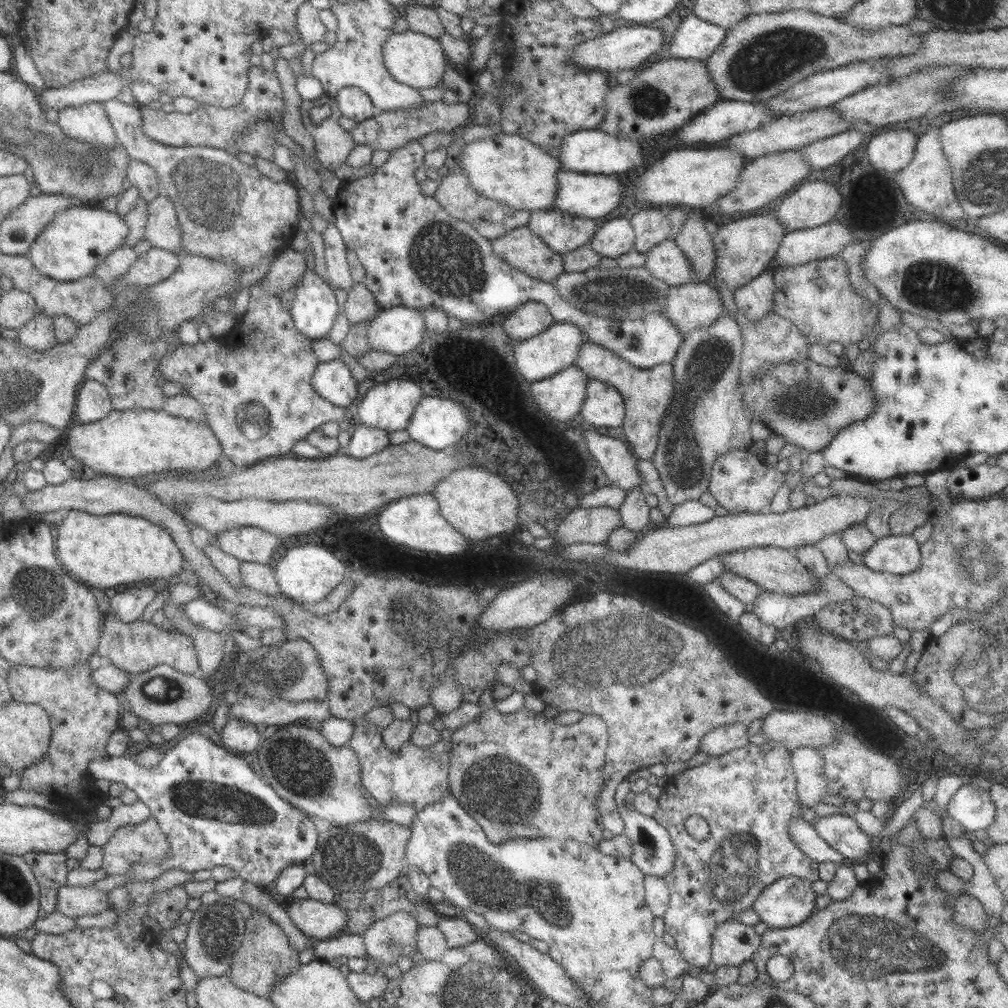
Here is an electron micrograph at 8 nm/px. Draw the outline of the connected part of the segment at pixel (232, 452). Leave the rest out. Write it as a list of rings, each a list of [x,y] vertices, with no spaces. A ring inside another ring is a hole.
[[[255,281],[248,286],[248,303],[246,310],[239,316],[239,320],[234,321],[234,325],[229,333],[211,340],[206,340],[205,342],[198,341],[193,345],[180,343],[177,348],[171,348],[166,352],[166,355],[160,360],[158,371],[166,381],[176,382],[179,386],[185,388],[183,394],[191,396],[193,400],[197,400],[197,403],[205,413],[208,427],[214,432],[217,440],[220,442],[222,453],[228,457],[234,466],[243,467],[270,457],[288,456],[290,455],[290,448],[296,441],[304,439],[311,431],[318,429],[321,424],[325,424],[325,422],[338,423],[347,419],[345,409],[334,406],[327,402],[327,400],[323,400],[321,396],[313,390],[310,380],[319,363],[315,353],[312,351],[311,340],[296,330],[290,312],[281,306],[279,297],[265,292],[260,285],[260,281]]]

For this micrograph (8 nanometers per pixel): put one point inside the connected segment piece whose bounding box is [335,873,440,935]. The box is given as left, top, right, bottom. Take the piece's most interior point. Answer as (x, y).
(363, 907)

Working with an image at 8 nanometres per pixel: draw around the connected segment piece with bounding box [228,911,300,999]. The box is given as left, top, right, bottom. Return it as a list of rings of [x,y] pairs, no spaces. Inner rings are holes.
[[[253,911],[253,917],[245,920],[244,937],[239,948],[232,954],[228,975],[237,988],[268,999],[272,986],[300,965],[297,960],[299,952],[290,947],[285,933],[266,914]]]

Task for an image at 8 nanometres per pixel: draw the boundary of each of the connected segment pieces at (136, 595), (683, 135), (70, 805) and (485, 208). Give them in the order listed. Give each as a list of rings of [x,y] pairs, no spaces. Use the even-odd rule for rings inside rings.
[[[149,585],[135,586],[115,594],[110,600],[108,611],[125,624],[138,621],[145,607],[155,598],[155,588]]]
[[[721,98],[714,102],[703,113],[697,114],[691,121],[677,128],[676,136],[681,142],[695,144],[695,142],[719,142],[742,132],[749,132],[763,127],[774,120],[773,113],[769,112],[761,102],[747,102],[742,100],[727,100]]]
[[[87,662],[69,669],[13,665],[7,676],[12,700],[41,706],[49,717],[51,728],[47,753],[21,771],[19,789],[40,792],[63,806],[63,812],[68,815],[93,814],[93,808],[104,805],[102,800],[106,793],[93,787],[94,780],[86,768],[91,759],[106,755],[105,746],[111,734],[122,728],[120,697],[95,685],[91,672]],[[81,780],[86,782],[81,783]]]
[[[455,172],[439,179],[439,186],[433,194],[442,209],[453,218],[460,221],[468,222],[483,238],[493,240],[503,236],[506,232],[517,227],[528,224],[529,216],[527,213],[517,214],[517,212],[508,209],[502,202],[485,199],[481,194],[471,190],[471,184],[465,176],[465,172]]]

